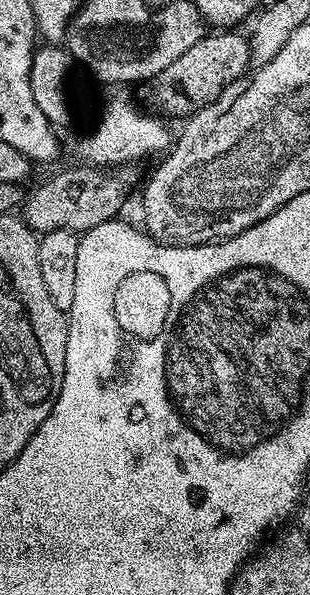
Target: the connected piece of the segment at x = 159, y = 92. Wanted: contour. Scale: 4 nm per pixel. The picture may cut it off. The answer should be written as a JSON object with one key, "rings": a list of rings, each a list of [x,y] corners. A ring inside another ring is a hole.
{"rings":[[[218,30],[215,33],[215,36],[203,36],[196,42],[196,46],[192,46],[192,50],[176,58],[172,66],[160,70],[148,81],[151,104],[149,107],[155,113],[163,117],[189,118],[197,109],[216,102],[216,98],[220,98],[220,94],[224,94],[224,90],[232,86],[232,82],[241,80],[251,71],[249,39],[243,33],[241,36],[238,30]]]}

